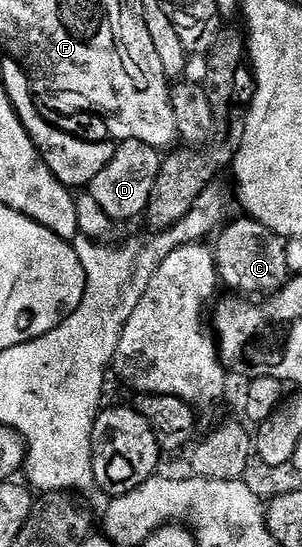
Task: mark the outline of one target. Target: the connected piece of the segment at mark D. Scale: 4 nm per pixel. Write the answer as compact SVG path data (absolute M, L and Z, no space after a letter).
M126 139L116 144L111 161L88 184L87 191L95 197L99 209L114 221L138 219L144 216L149 207L151 189L155 189L155 177L161 168L162 156L158 148L143 145L143 141Z

